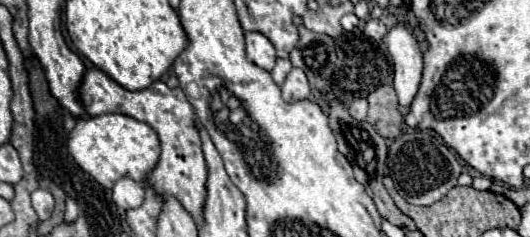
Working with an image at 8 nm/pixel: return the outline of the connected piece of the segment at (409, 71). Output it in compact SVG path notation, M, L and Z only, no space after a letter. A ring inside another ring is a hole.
M395 21L391 25L385 43L393 57L393 67L395 67L393 87L397 91L399 105L403 109L409 109L421 83L423 49L419 41L413 37L413 33L401 21Z

